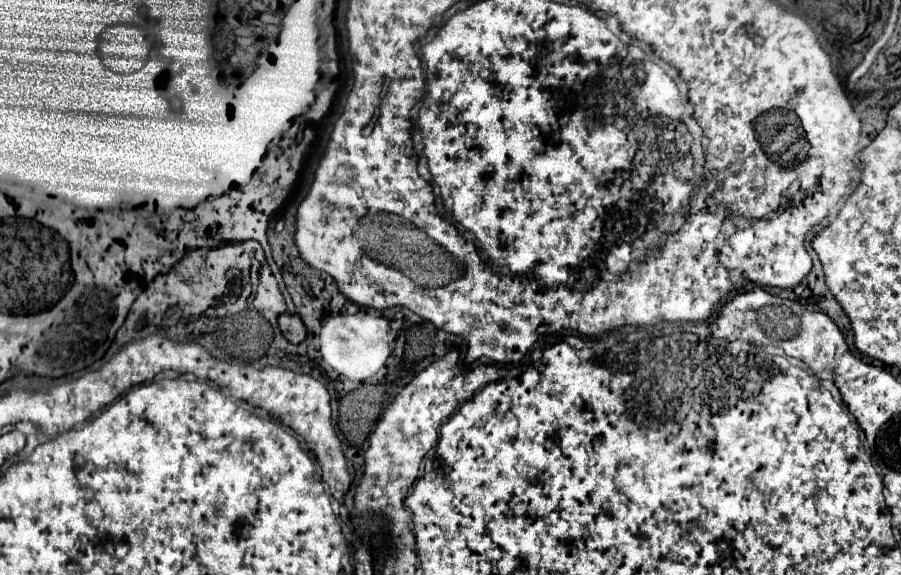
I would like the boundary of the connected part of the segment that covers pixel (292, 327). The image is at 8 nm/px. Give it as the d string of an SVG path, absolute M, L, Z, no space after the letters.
M281 314L279 316L279 328L283 332L283 336L291 342L291 344L299 344L305 340L307 332L305 332L305 326L301 322L301 318L297 314Z

